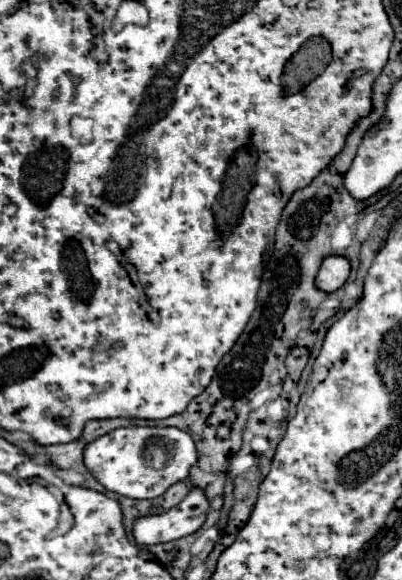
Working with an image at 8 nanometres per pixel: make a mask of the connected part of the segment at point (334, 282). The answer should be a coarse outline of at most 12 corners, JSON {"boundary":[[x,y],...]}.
{"boundary":[[345,257],[323,259],[315,287],[325,293],[341,289],[351,265]]}

